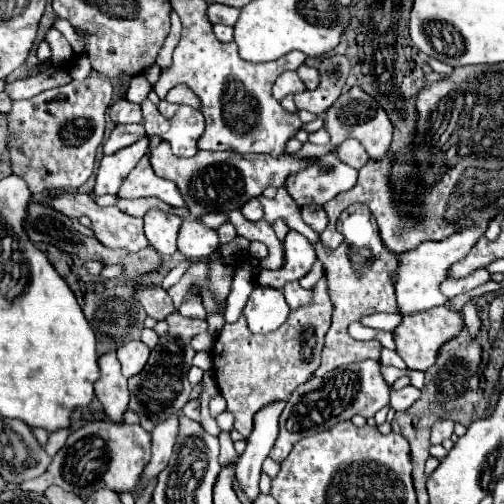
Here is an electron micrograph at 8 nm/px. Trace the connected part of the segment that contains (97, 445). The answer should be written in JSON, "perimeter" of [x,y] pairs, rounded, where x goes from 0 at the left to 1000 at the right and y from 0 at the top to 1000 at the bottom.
{"perimeter":[[[181,835],[169,847],[145,855],[129,879],[105,907],[97,931],[65,950],[50,954],[38,966],[85,978],[93,966],[113,962],[129,974],[145,974],[161,990],[177,986],[192,966],[212,966],[220,974],[264,974],[284,927],[292,923],[300,903],[300,863],[272,843],[236,843],[216,835]]]}

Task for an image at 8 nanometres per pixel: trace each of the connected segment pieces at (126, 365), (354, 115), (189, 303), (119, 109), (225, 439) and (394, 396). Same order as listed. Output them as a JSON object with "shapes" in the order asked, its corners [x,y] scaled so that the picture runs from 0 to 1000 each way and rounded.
{"shapes":[[[[264,673],[232,692],[232,712],[252,752],[272,744],[288,728],[292,708],[296,708],[296,688],[288,688],[288,681],[280,681],[276,673]]],[[[696,173],[688,185],[681,185],[653,212],[653,220],[645,220],[641,244],[645,244],[641,248],[645,260],[657,268],[657,288],[677,288],[688,272],[700,272],[724,292],[724,300],[736,315],[760,315],[772,300],[780,248],[776,248],[768,224],[748,204],[740,204],[740,192],[732,192],[724,181],[716,181],[716,173]]],[[[379,585],[379,589],[367,593],[367,601],[363,601],[363,609],[355,613],[355,621],[367,625],[367,629],[387,629],[387,633],[407,633],[407,629],[411,629],[407,609],[399,605],[399,597],[395,597],[387,585]]],[[[236,196],[220,208],[216,232],[224,244],[280,244],[280,212],[252,196]]],[[[438,855],[435,859],[435,879],[438,879],[438,903],[435,903],[435,915],[438,915],[438,923],[446,923],[446,919],[470,919],[470,895],[462,891],[462,875],[458,875],[458,867],[454,867],[454,859],[446,859],[446,855]]],[[[808,764],[808,768],[776,780],[776,808],[784,815],[804,815],[804,812],[812,812],[831,792],[831,784],[835,784],[835,776],[827,768]]]]}

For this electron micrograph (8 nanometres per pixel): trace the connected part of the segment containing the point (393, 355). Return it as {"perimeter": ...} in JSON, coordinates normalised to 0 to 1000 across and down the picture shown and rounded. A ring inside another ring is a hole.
{"perimeter":[[[756,692],[756,720],[760,724],[784,724],[784,728],[804,728],[804,720],[800,720],[800,712],[788,704],[788,696],[780,696],[780,692]]]}

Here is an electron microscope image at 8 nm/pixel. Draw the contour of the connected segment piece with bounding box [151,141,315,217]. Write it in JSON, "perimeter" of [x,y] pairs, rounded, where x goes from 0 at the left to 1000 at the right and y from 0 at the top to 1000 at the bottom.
{"perimeter":[[[319,280],[319,288],[300,300],[300,327],[308,347],[351,363],[367,395],[367,407],[379,419],[379,431],[399,431],[407,423],[454,423],[462,415],[478,415],[494,395],[518,387],[526,371],[565,371],[577,347],[621,323],[625,315],[597,315],[573,304],[542,315],[542,308],[474,308],[458,300],[395,300],[379,315],[359,315],[335,300],[335,284],[327,280]]]}

